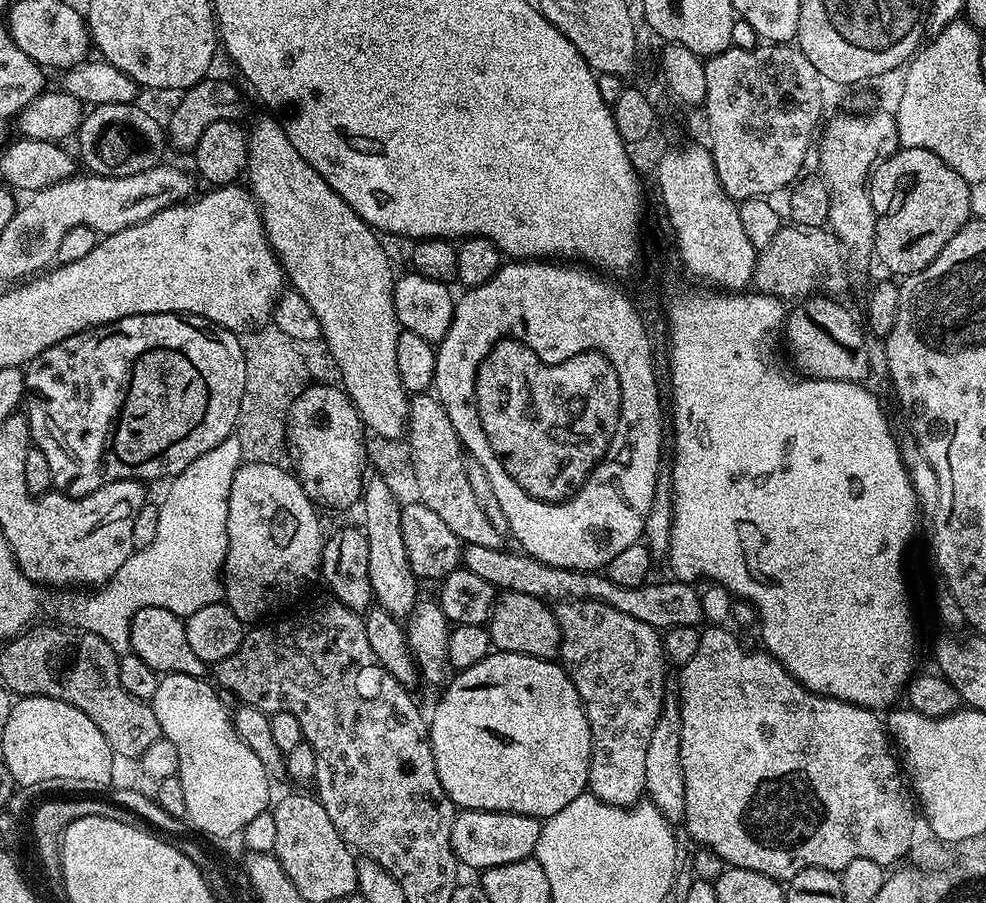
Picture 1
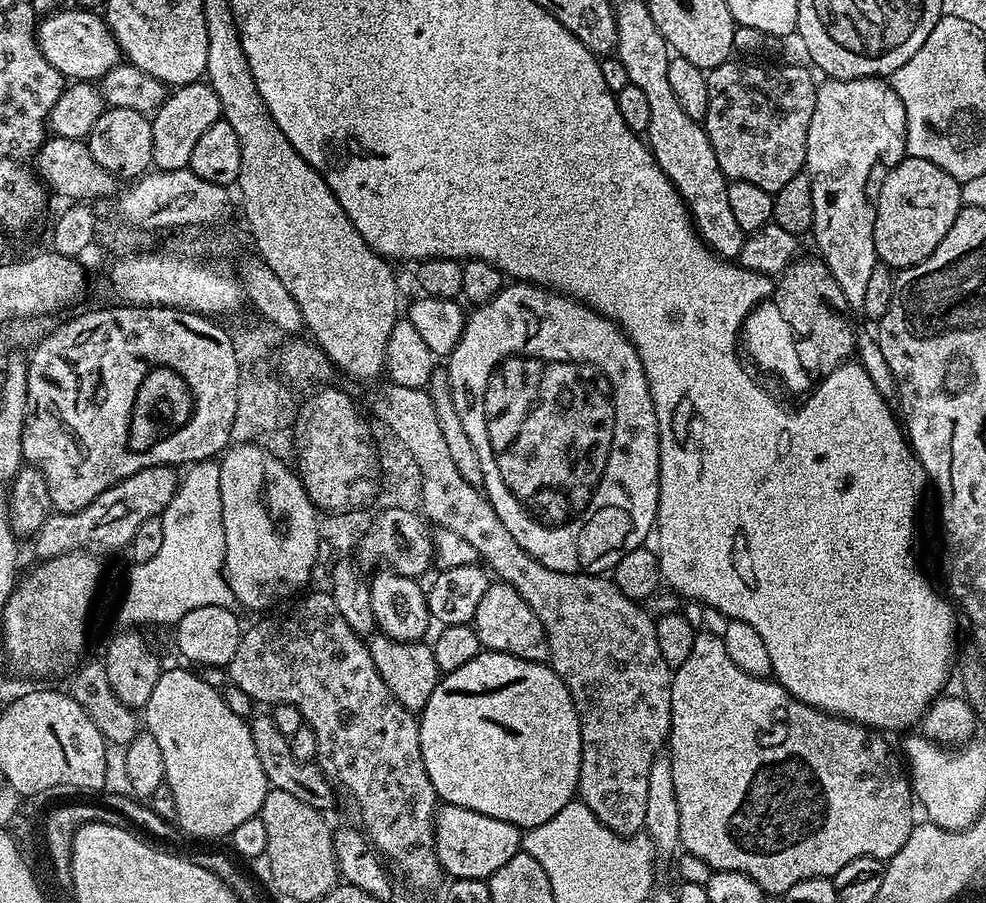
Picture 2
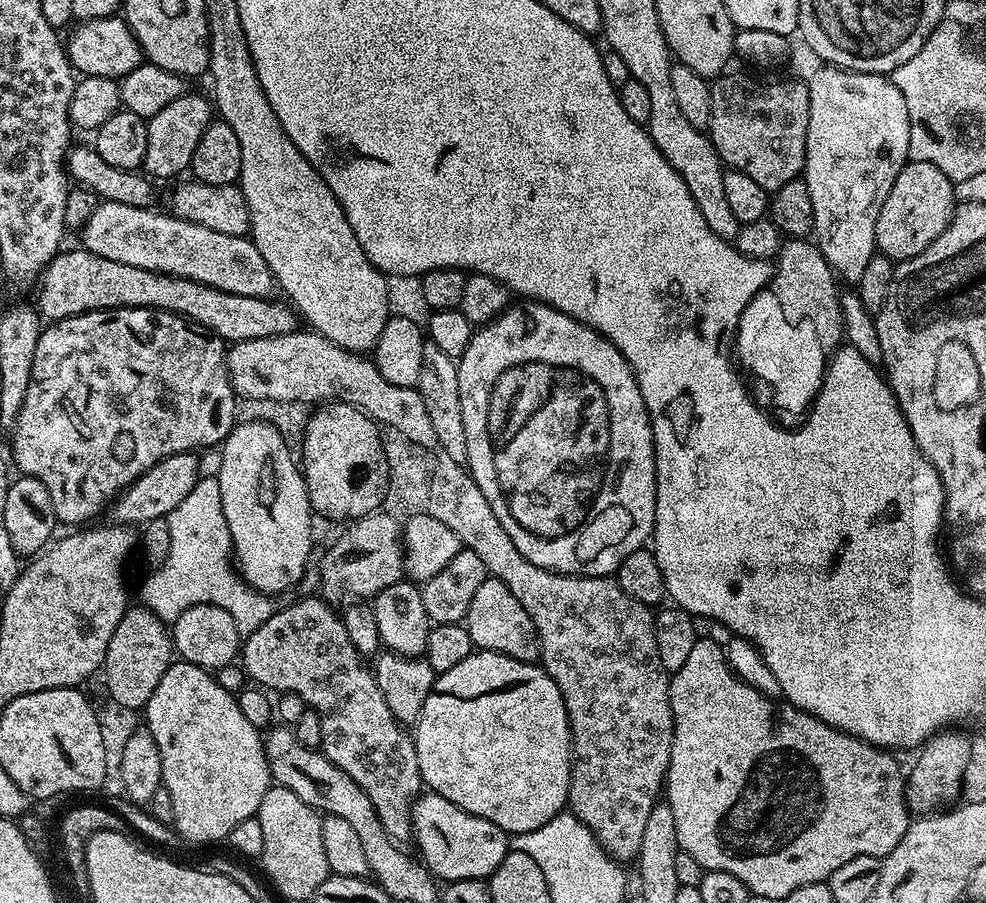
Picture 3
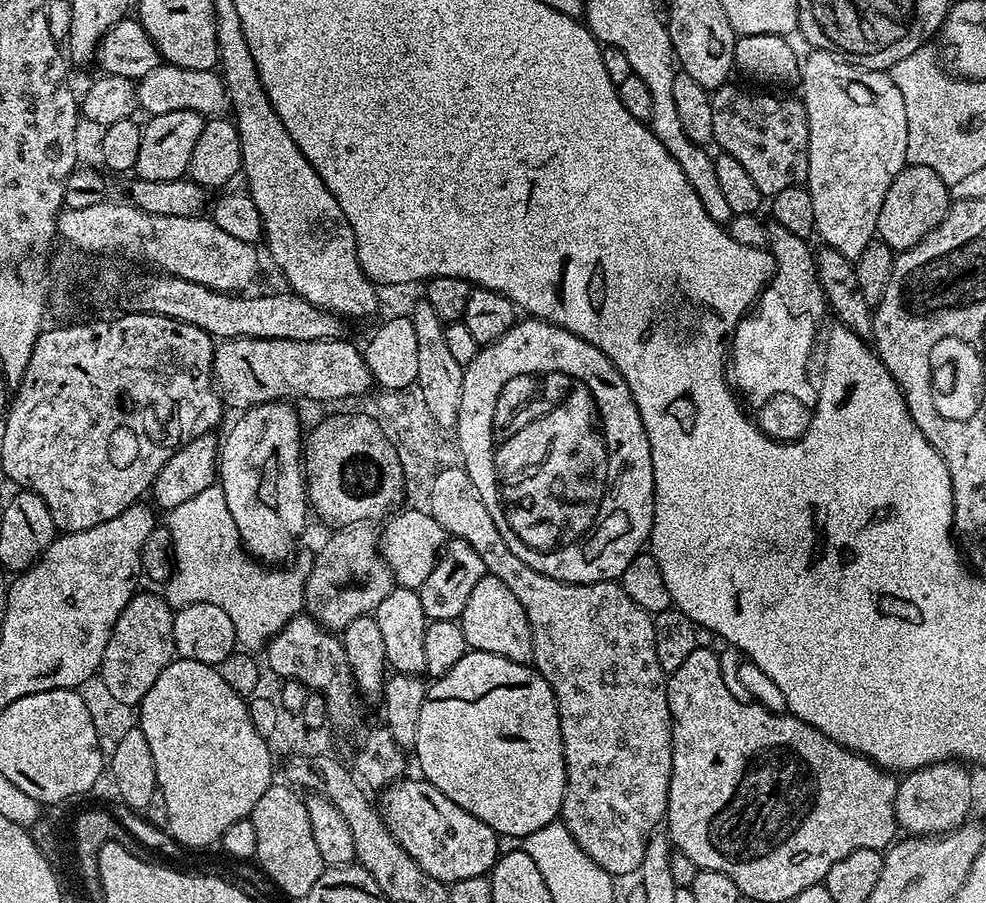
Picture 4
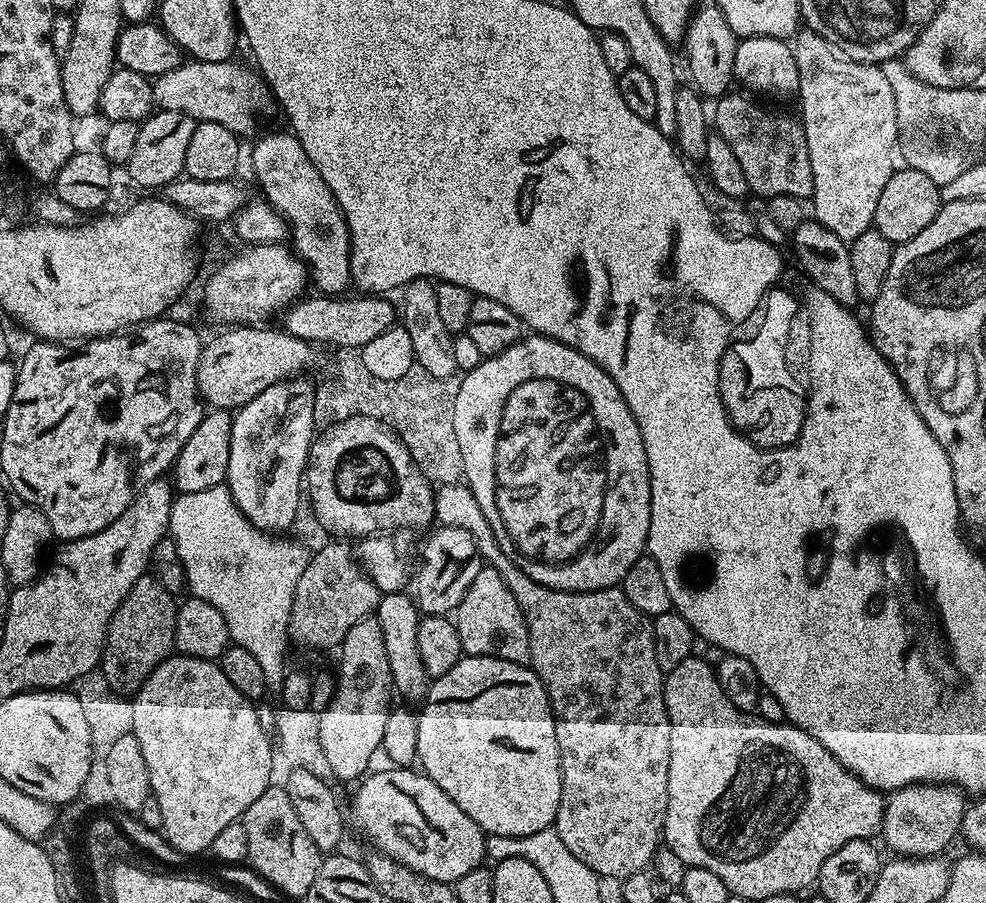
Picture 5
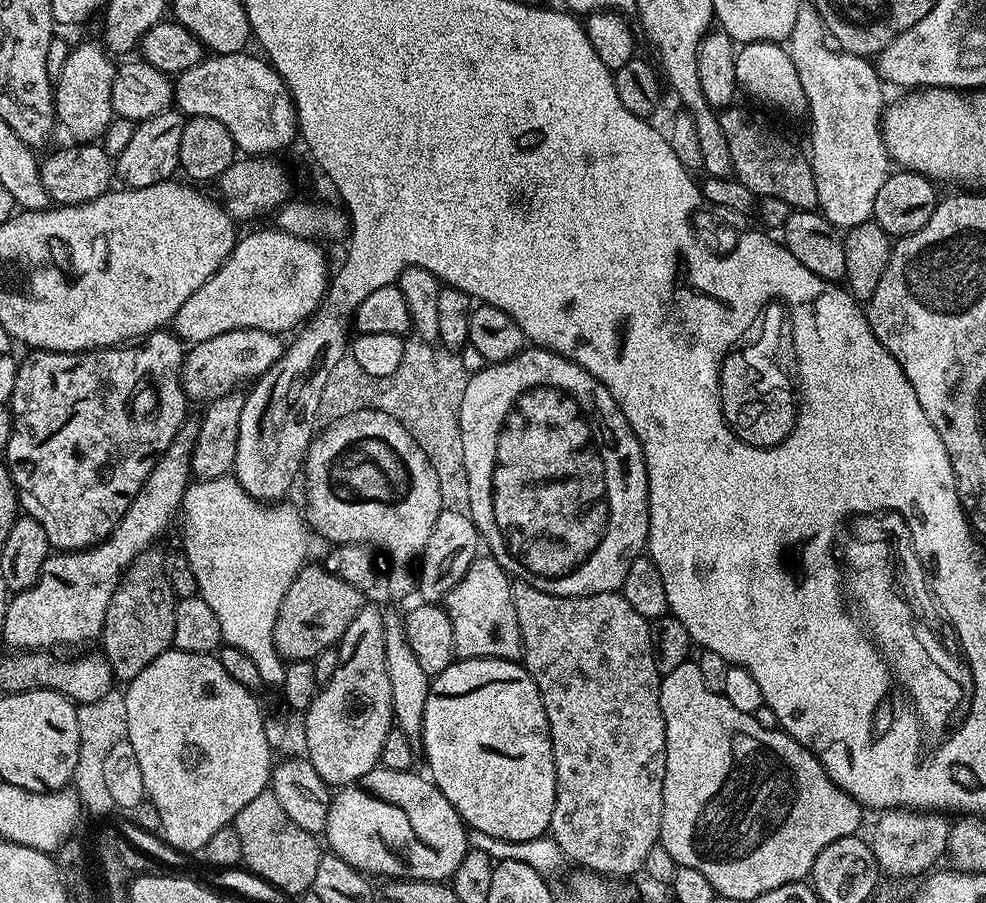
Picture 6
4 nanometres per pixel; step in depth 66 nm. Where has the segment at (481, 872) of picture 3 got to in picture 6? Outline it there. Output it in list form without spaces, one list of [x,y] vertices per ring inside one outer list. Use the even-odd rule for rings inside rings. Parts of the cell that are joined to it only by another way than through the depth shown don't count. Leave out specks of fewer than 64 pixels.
[[[377,766],[377,767],[372,768],[370,770],[370,774],[366,774],[362,779],[356,780],[352,784],[343,785],[343,787],[341,787],[339,791],[337,791],[340,793],[338,793],[337,796],[335,793],[335,795],[331,797],[330,803],[328,805],[328,817],[326,818],[326,826],[324,827],[322,836],[323,836],[323,839],[326,841],[326,844],[327,844],[326,839],[328,839],[328,844],[330,847],[332,847],[329,849],[331,849],[331,851],[338,858],[342,858],[350,866],[354,866],[355,868],[357,868],[359,872],[365,873],[369,877],[372,877],[372,878],[375,878],[375,876],[384,876],[383,878],[395,878],[398,880],[438,880],[438,881],[444,882],[444,881],[447,881],[450,877],[452,877],[452,875],[458,870],[458,866],[462,866],[462,860],[466,858],[466,854],[470,850],[469,829],[466,827],[464,819],[460,815],[458,815],[457,812],[454,810],[454,806],[450,806],[450,802],[447,800],[447,798],[445,798],[445,796],[443,796],[442,793],[436,789],[436,786],[435,784],[432,783],[431,779],[424,777],[424,780],[423,780],[422,777],[416,776],[416,775],[417,773],[415,771],[399,772],[398,770],[390,770],[389,768],[385,768],[383,766]]]

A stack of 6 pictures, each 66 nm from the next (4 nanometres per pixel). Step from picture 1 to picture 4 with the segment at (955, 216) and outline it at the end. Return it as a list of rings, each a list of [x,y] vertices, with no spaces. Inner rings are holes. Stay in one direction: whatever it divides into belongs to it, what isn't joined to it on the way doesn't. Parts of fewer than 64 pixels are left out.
[[[908,164],[890,182],[890,190],[886,190],[886,198],[882,198],[882,210],[878,210],[878,226],[876,236],[883,240],[886,246],[890,246],[897,253],[902,253],[915,244],[920,244],[926,234],[930,234],[946,218],[950,207],[950,188],[942,182],[942,178],[927,169],[926,166]]]

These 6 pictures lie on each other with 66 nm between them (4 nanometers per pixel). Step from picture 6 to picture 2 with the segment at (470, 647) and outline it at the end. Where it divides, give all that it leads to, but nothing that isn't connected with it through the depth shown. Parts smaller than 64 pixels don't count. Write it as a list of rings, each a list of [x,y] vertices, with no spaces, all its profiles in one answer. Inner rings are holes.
[[[503,582],[489,583],[486,595],[478,606],[474,627],[480,639],[481,649],[510,654],[514,658],[533,660],[539,664],[548,659],[548,639],[542,622],[538,622],[534,610],[526,606],[526,598],[522,598],[522,594],[514,590],[514,586]]]

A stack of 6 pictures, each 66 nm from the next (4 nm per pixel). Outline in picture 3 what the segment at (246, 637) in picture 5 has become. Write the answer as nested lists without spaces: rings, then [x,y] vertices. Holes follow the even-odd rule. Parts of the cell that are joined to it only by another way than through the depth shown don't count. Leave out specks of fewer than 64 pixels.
[[[201,475],[194,490],[190,490],[190,494],[186,494],[186,498],[182,498],[182,502],[174,506],[174,510],[168,513],[166,519],[170,526],[170,552],[163,562],[149,571],[152,573],[145,578],[144,585],[140,588],[139,603],[165,622],[178,619],[195,604],[222,606],[222,610],[226,610],[226,614],[234,618],[234,626],[238,626],[241,637],[249,636],[254,630],[258,630],[258,626],[262,626],[272,616],[273,597],[257,592],[234,567],[234,549],[230,538],[230,526],[226,526],[226,514],[222,514],[219,479],[215,475]]]

